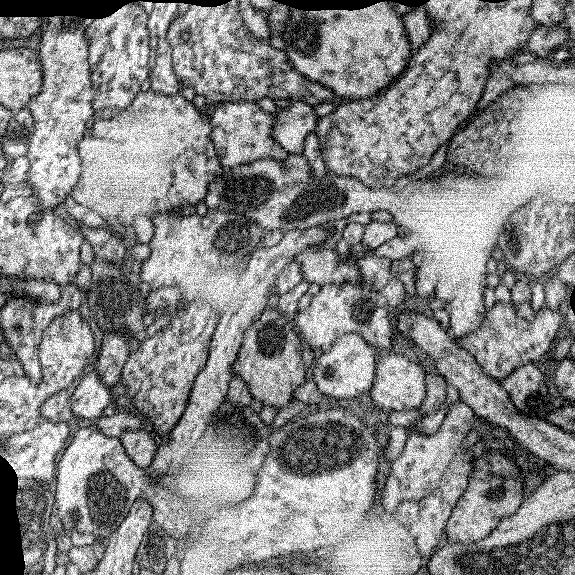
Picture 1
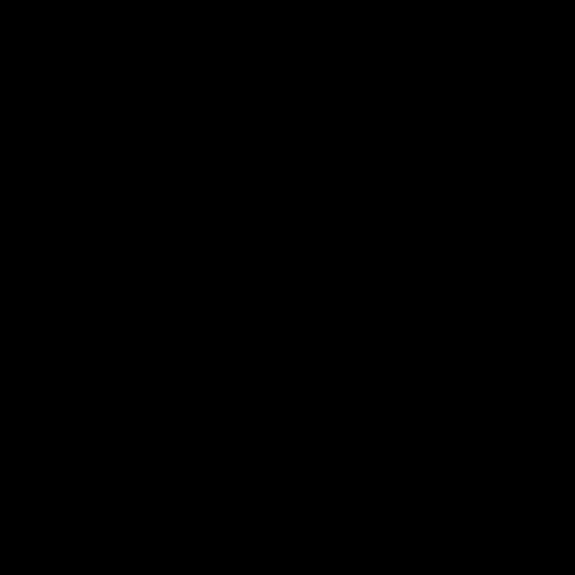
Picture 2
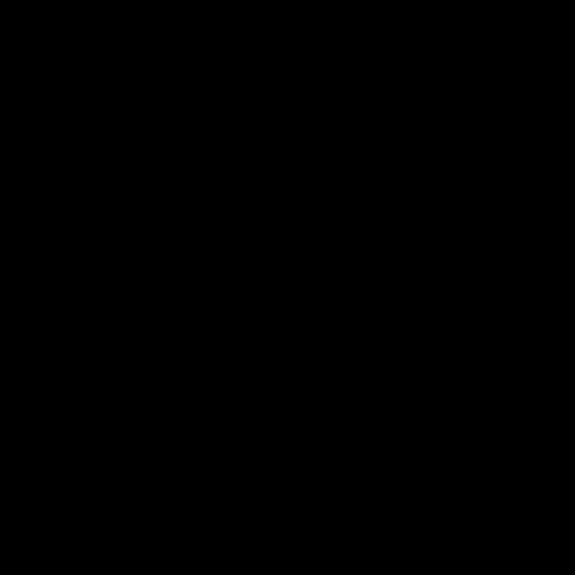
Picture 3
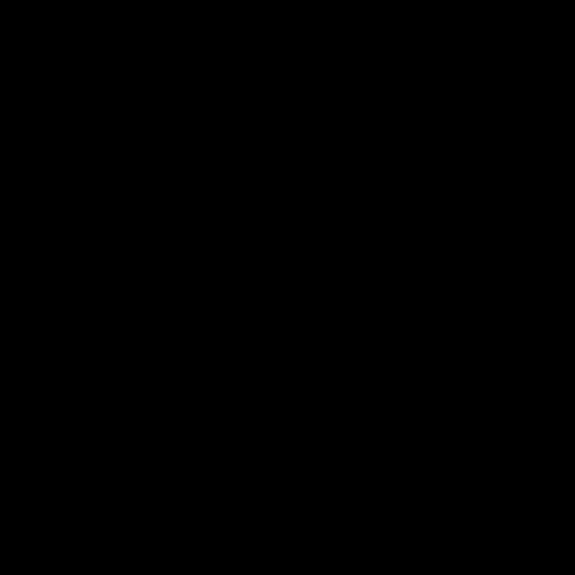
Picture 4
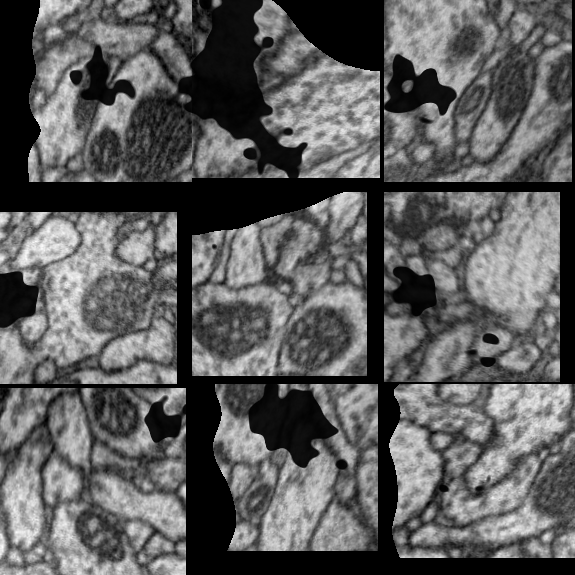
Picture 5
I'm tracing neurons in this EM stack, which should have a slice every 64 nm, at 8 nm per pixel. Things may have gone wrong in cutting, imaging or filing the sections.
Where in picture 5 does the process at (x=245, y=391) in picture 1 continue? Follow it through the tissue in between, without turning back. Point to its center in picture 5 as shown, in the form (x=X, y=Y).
(x=521, y=23)

